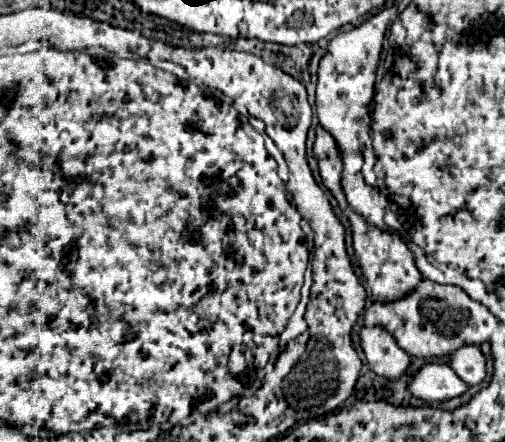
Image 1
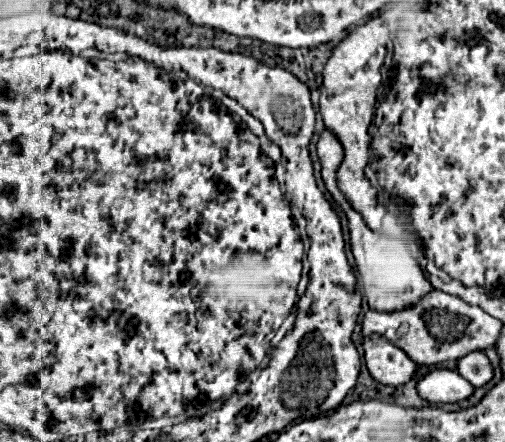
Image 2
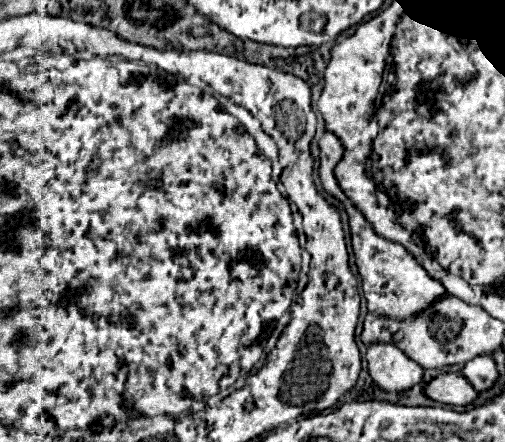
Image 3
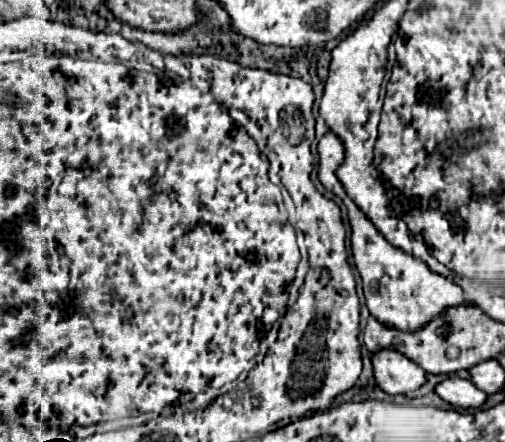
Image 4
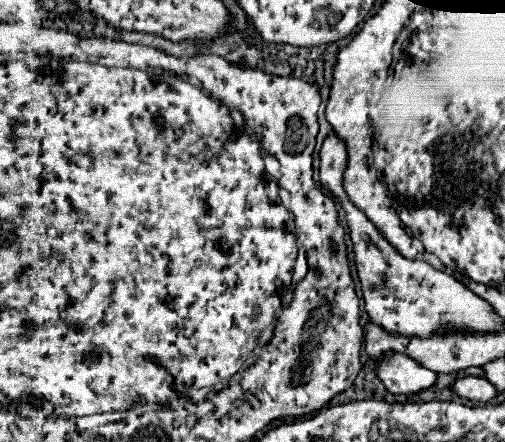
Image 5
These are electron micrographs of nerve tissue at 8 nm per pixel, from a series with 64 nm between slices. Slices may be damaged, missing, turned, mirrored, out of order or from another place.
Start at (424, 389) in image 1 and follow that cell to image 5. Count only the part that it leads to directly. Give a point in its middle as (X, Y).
(476, 389)

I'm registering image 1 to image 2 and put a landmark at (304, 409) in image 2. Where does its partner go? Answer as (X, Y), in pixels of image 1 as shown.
(307, 408)

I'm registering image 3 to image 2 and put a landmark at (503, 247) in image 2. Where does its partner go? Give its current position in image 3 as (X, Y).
(503, 247)

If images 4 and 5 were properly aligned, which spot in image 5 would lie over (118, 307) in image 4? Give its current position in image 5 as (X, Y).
(117, 309)

